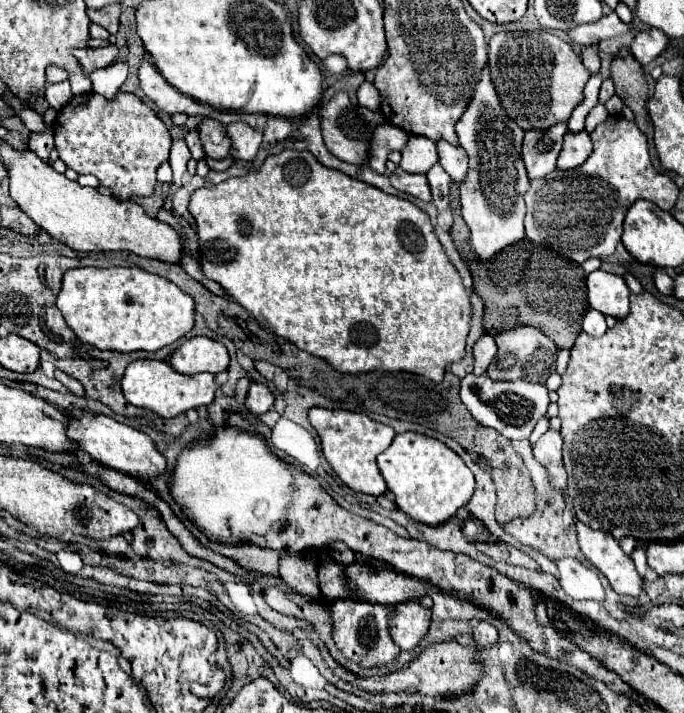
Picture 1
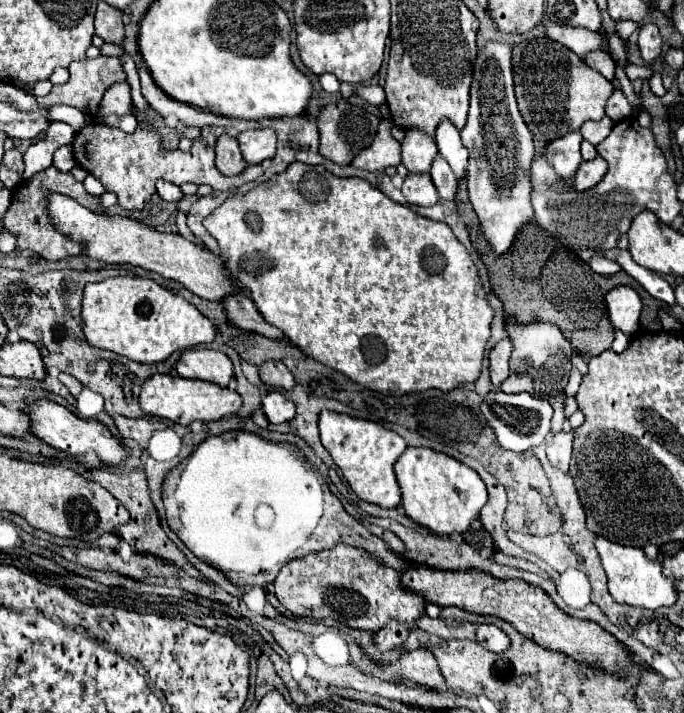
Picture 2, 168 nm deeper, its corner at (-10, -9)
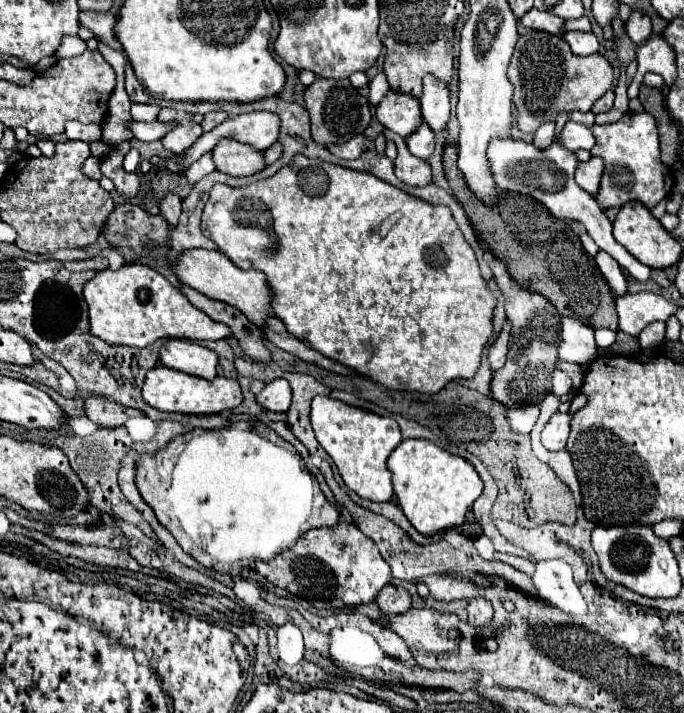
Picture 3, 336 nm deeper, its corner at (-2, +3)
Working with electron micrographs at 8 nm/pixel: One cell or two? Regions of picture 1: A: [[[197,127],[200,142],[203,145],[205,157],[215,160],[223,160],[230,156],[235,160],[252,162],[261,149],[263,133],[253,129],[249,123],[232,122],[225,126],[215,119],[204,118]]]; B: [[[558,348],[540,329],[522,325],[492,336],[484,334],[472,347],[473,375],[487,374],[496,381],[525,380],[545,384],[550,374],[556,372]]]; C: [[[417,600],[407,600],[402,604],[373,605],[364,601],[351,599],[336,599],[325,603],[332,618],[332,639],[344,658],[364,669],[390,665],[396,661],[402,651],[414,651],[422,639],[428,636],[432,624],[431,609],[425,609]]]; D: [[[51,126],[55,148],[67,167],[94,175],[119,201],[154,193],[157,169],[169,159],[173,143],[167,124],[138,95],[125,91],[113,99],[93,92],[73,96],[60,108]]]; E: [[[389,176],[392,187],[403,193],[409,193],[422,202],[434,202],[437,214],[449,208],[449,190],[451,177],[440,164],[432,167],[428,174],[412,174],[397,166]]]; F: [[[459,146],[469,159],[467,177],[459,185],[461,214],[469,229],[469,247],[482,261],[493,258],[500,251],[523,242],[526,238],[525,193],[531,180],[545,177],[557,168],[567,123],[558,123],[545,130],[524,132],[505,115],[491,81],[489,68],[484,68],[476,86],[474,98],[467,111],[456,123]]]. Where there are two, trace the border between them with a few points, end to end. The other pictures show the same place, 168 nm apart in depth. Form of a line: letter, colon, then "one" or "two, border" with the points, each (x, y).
A: two, border (225, 126), (227, 137), (230, 140), (229, 155)
B: two, border (495, 336), (495, 355), (487, 366), (485, 373)
C: two, border (394, 607), (390, 633), (392, 640), (401, 649)
D: one
E: two, border (426, 174), (429, 188), (431, 201)
F: two, border (525, 132), (520, 153), (527, 177), (530, 180)

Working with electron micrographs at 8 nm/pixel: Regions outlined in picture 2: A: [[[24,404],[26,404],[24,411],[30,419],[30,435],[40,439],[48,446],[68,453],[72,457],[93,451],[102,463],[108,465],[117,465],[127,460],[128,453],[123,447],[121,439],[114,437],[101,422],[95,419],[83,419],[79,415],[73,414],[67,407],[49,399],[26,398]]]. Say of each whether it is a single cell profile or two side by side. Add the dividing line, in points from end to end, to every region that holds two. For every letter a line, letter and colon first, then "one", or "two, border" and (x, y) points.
A: one

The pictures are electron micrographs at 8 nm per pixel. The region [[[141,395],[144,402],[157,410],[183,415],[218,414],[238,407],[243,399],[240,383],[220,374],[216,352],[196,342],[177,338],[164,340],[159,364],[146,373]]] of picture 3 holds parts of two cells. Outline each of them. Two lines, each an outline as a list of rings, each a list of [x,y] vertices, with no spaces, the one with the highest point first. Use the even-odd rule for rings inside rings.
[[[186,339],[164,340],[159,363],[168,369],[213,380],[220,374],[218,354]]]
[[[161,363],[154,366],[144,380],[141,389],[144,402],[163,412],[178,412],[179,414],[218,414],[222,410],[234,409],[240,405],[243,399],[241,386],[233,378],[219,374],[213,380],[206,380],[198,376],[168,369]]]

